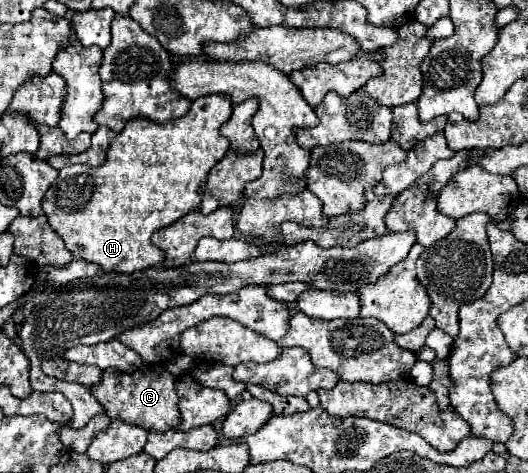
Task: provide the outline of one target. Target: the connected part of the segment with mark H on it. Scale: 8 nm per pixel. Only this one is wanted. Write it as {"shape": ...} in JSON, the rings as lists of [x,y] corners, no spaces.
{"shape":[[[202,96],[194,100],[186,116],[172,122],[156,124],[144,118],[128,120],[124,130],[112,140],[104,166],[62,168],[42,200],[42,210],[72,256],[94,262],[104,272],[118,274],[132,274],[160,264],[164,260],[164,252],[152,244],[150,236],[200,206],[210,168],[220,162],[230,148],[228,142],[222,142],[220,134],[220,126],[230,118],[230,114],[232,104],[226,96]]]}

